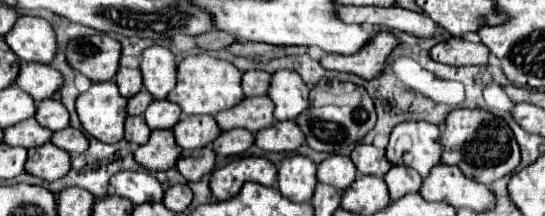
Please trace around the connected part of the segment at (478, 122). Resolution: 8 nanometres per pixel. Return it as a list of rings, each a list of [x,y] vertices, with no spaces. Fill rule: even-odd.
[[[454,110],[442,130],[442,164],[458,166],[468,178],[482,184],[492,184],[502,176],[514,172],[520,164],[520,148],[508,124],[484,110]]]

